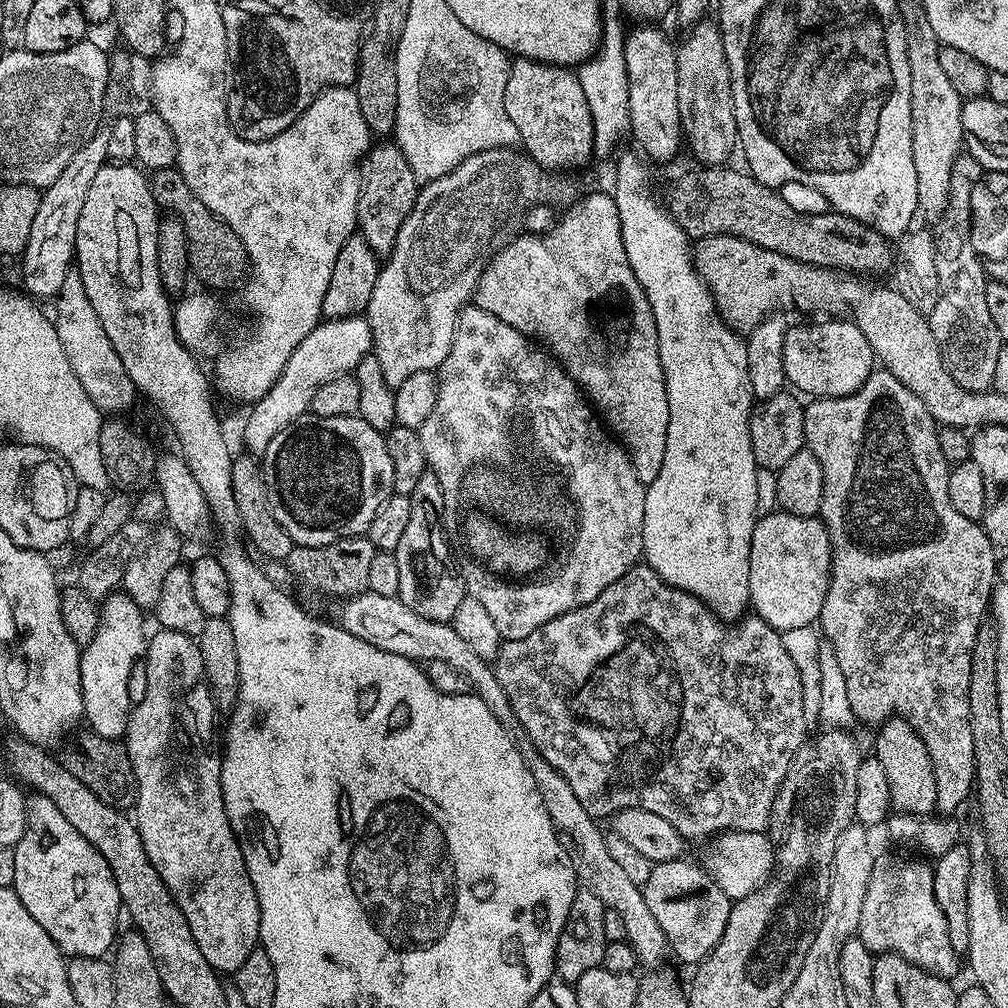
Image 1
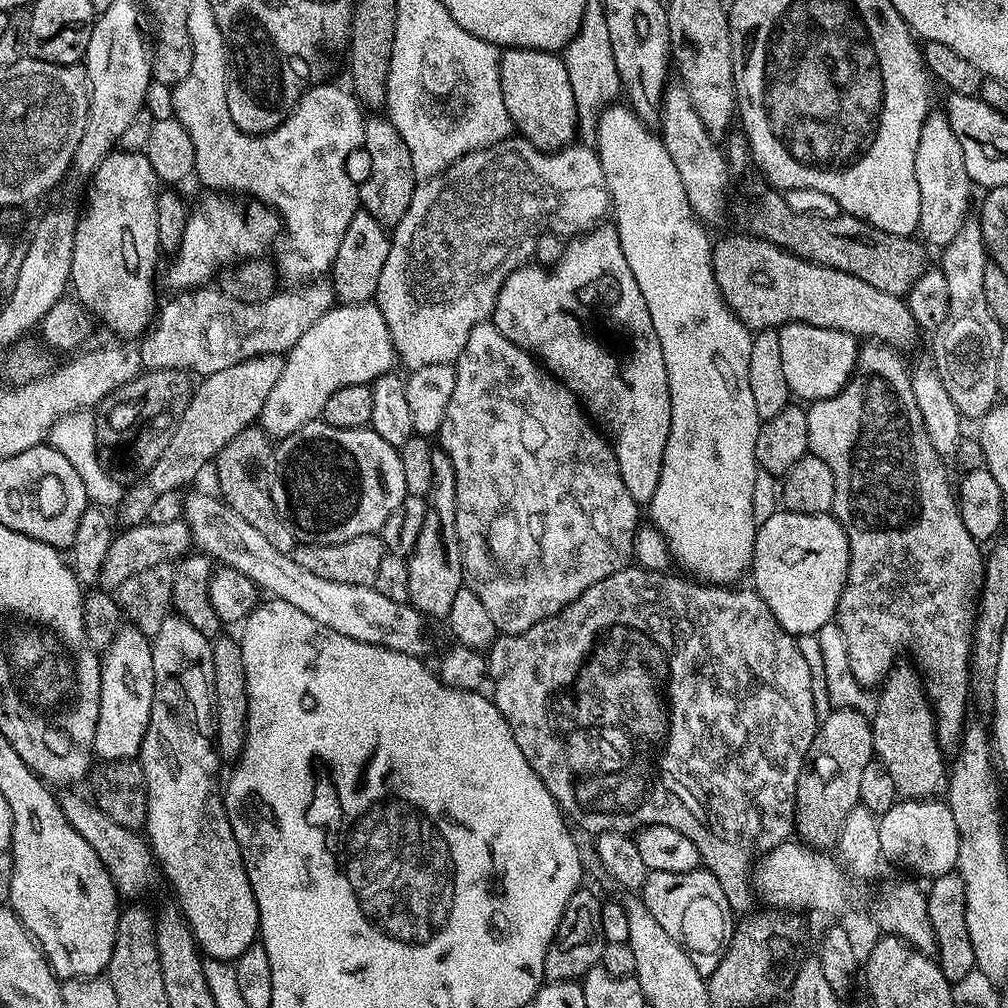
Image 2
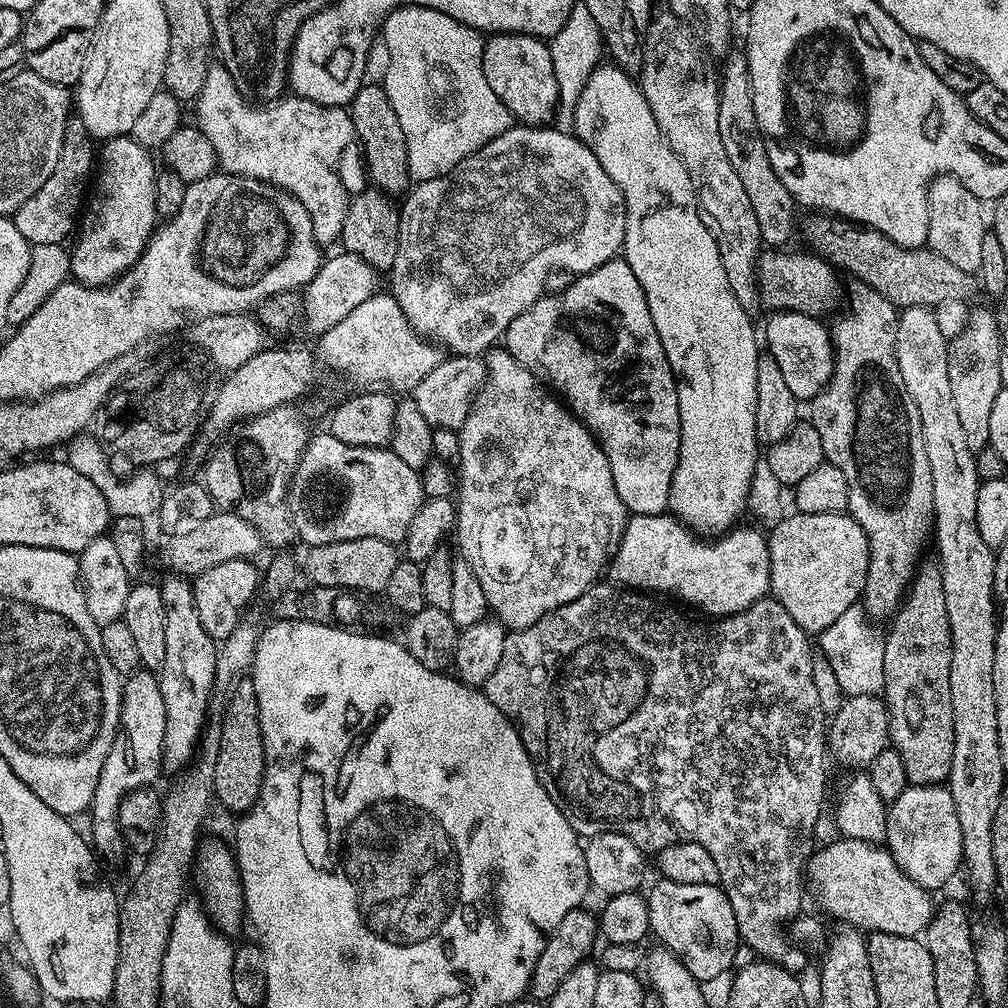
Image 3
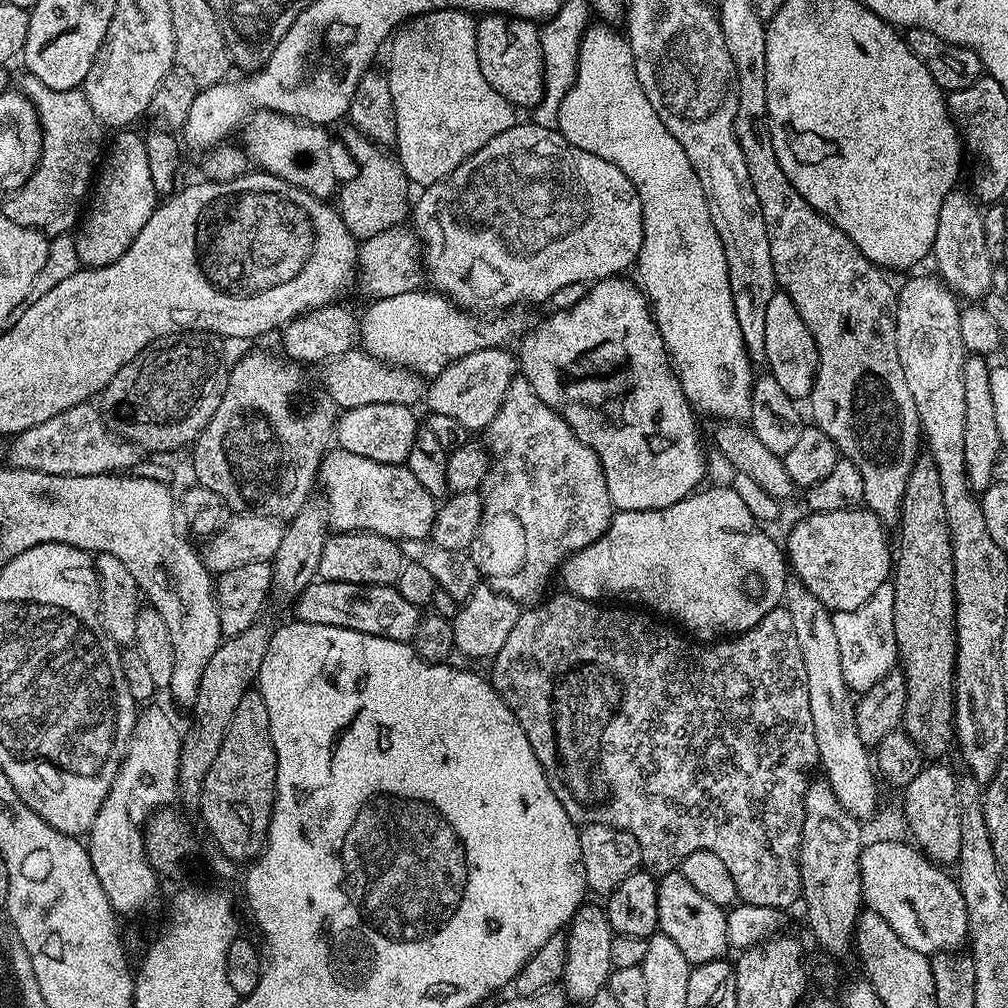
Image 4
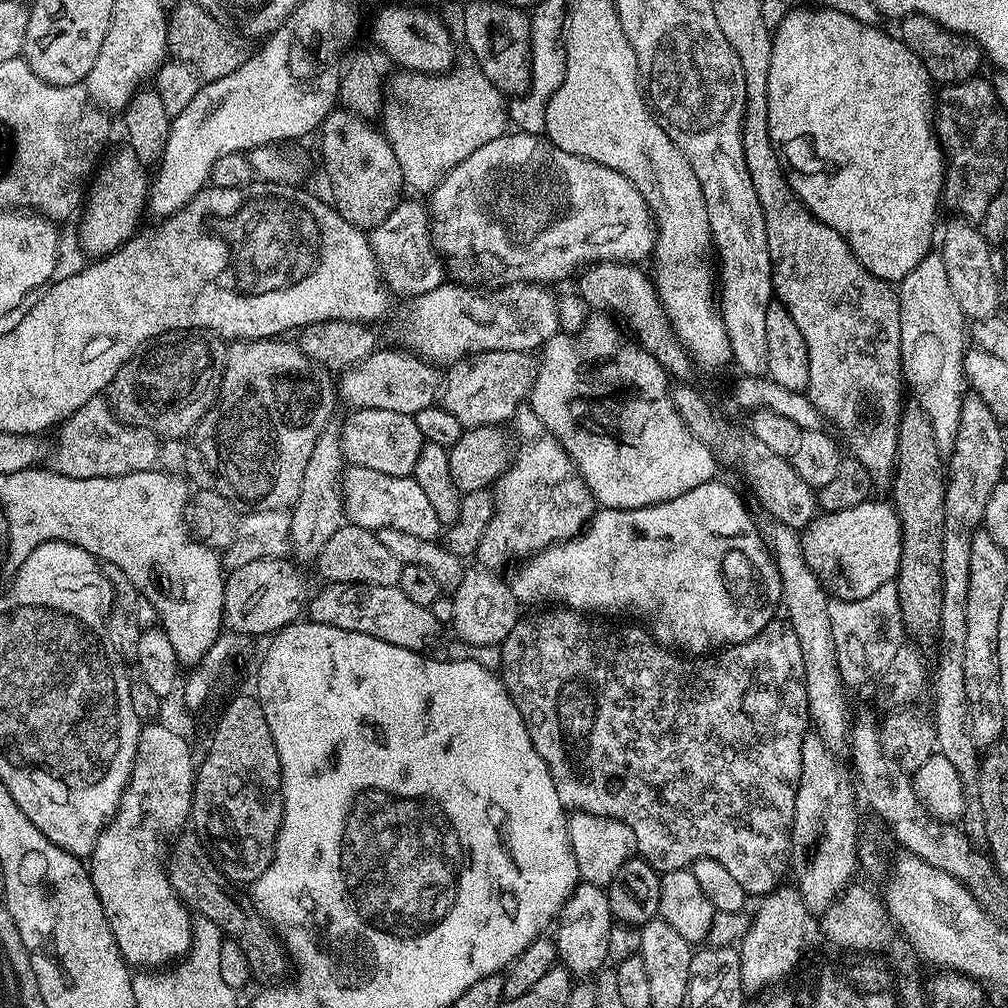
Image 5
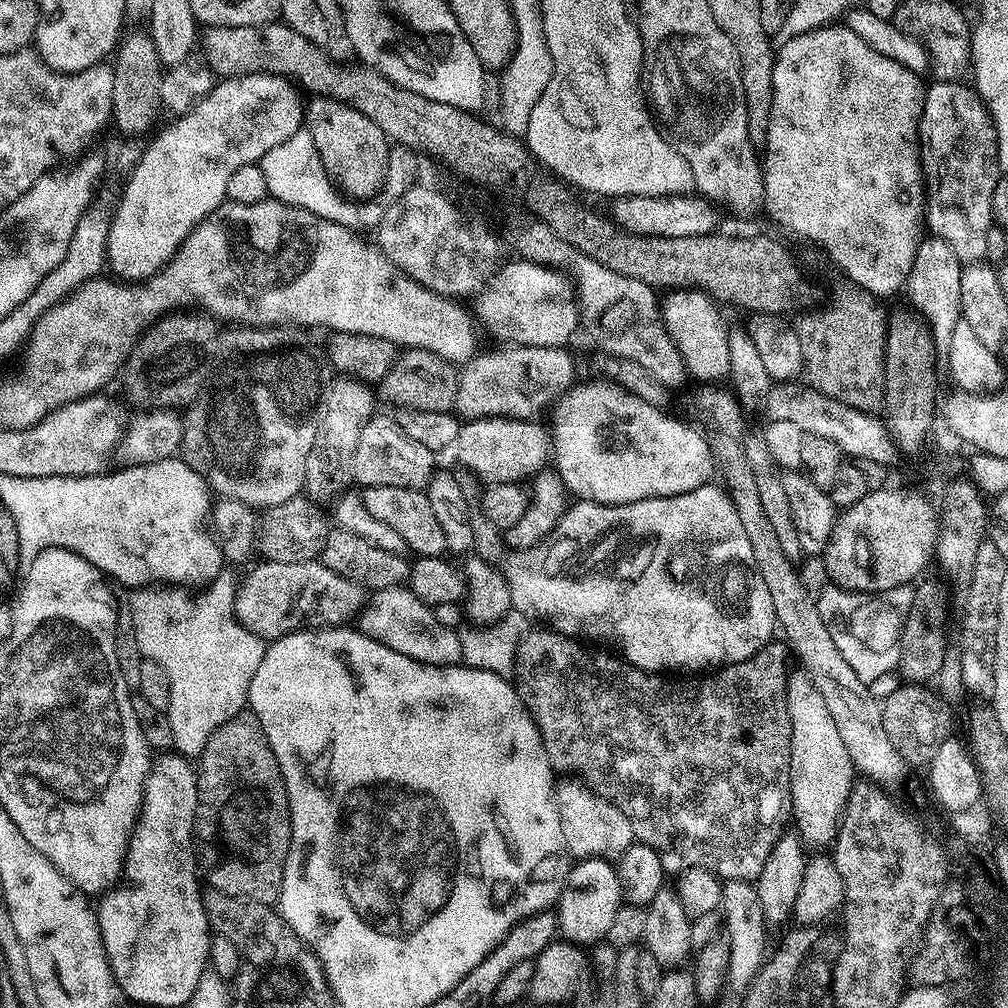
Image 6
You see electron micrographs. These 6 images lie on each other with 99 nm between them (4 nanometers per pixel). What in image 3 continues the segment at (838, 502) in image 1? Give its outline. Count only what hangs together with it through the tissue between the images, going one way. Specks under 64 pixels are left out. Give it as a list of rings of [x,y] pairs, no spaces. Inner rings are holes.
[[[852,282],[852,285],[847,285],[846,300],[848,296],[848,309],[845,310],[844,316],[837,318],[833,324],[830,324],[830,331],[832,333],[832,353],[836,355],[834,358],[834,366],[832,367],[832,377],[823,390],[810,401],[810,408],[812,408],[812,416],[810,416],[810,423],[814,426],[814,430],[818,430],[818,438],[822,438],[822,450],[824,451],[824,458],[827,463],[838,466],[842,470],[842,474],[846,474],[846,490],[850,490],[850,498],[848,499],[848,515],[853,516],[858,522],[858,526],[862,526],[862,530],[868,535],[868,573],[866,574],[866,582],[864,583],[864,594],[862,597],[862,607],[869,617],[885,616],[891,617],[896,609],[900,607],[900,602],[904,598],[904,593],[907,592],[909,584],[912,582],[912,577],[916,574],[916,569],[921,563],[920,551],[924,548],[924,543],[929,543],[930,537],[934,532],[934,486],[930,478],[930,458],[926,458],[926,446],[922,442],[922,422],[918,418],[918,406],[914,406],[914,398],[910,398],[910,390],[906,390],[906,382],[902,382],[902,370],[898,370],[898,358],[896,357],[896,322],[898,319],[898,309],[896,305],[891,304],[885,296],[878,294],[878,290],[874,290],[870,286],[861,282]]]

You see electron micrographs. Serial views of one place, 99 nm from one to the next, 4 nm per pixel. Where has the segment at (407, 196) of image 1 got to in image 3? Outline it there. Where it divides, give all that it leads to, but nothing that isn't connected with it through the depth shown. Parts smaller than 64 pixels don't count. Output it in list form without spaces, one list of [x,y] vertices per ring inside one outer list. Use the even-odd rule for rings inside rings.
[[[365,83],[354,94],[350,105],[352,125],[356,131],[355,139],[360,140],[360,148],[364,151],[364,160],[368,163],[368,176],[373,185],[381,192],[396,198],[407,193],[410,188],[408,175],[408,159],[406,158],[406,134],[402,134],[402,125],[398,123],[398,114],[394,114],[394,106],[390,106],[390,98],[386,98],[386,90],[379,83]]]

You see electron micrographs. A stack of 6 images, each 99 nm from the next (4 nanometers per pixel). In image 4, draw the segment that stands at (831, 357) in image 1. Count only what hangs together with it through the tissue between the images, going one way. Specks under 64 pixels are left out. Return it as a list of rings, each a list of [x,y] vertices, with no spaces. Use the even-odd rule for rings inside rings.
[[[777,290],[766,302],[766,350],[764,360],[768,364],[767,371],[786,390],[793,400],[800,402],[802,398],[811,397],[812,387],[816,381],[818,366],[818,350],[810,330],[806,330],[806,322],[798,314],[794,302],[785,292]]]

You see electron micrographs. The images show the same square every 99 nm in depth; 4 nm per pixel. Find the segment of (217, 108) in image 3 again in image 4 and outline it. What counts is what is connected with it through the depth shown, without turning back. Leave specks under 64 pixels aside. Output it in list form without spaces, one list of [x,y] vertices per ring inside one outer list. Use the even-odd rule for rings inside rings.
[[[261,110],[252,113],[243,125],[243,132],[242,147],[257,169],[298,186],[314,198],[328,198],[332,191],[332,195],[337,191],[338,180],[336,184],[336,172],[332,169],[332,140],[327,127]]]

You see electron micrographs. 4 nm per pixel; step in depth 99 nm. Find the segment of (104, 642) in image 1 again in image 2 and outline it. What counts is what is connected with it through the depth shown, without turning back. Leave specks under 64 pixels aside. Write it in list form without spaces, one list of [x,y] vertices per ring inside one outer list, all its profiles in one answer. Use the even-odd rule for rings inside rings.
[[[122,626],[118,630],[118,634],[114,638],[114,642],[109,646],[102,656],[102,663],[100,665],[100,713],[98,714],[98,730],[96,731],[96,742],[94,745],[94,752],[101,761],[104,762],[132,762],[139,757],[140,747],[144,741],[144,735],[148,729],[150,722],[150,714],[152,713],[152,703],[156,700],[154,694],[154,658],[152,657],[152,645],[149,637],[142,634],[142,630],[135,626]]]

